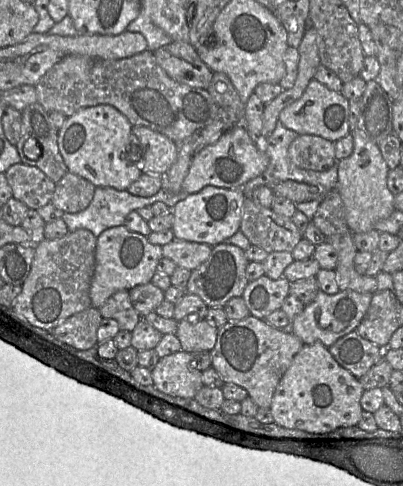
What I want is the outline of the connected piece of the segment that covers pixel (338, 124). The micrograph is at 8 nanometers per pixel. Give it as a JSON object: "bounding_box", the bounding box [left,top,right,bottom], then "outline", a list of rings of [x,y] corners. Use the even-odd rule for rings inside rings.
{"bounding_box":[278,79,351,142],"outline":[[[316,79],[309,82],[301,98],[280,112],[278,120],[298,135],[316,135],[333,142],[351,133],[349,129],[349,100],[340,92],[328,89]]]}

